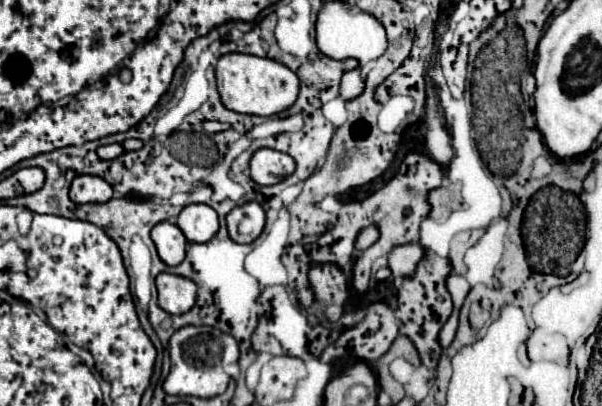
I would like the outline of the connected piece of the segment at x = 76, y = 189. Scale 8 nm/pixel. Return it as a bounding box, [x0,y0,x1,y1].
[69,175,113,203]

